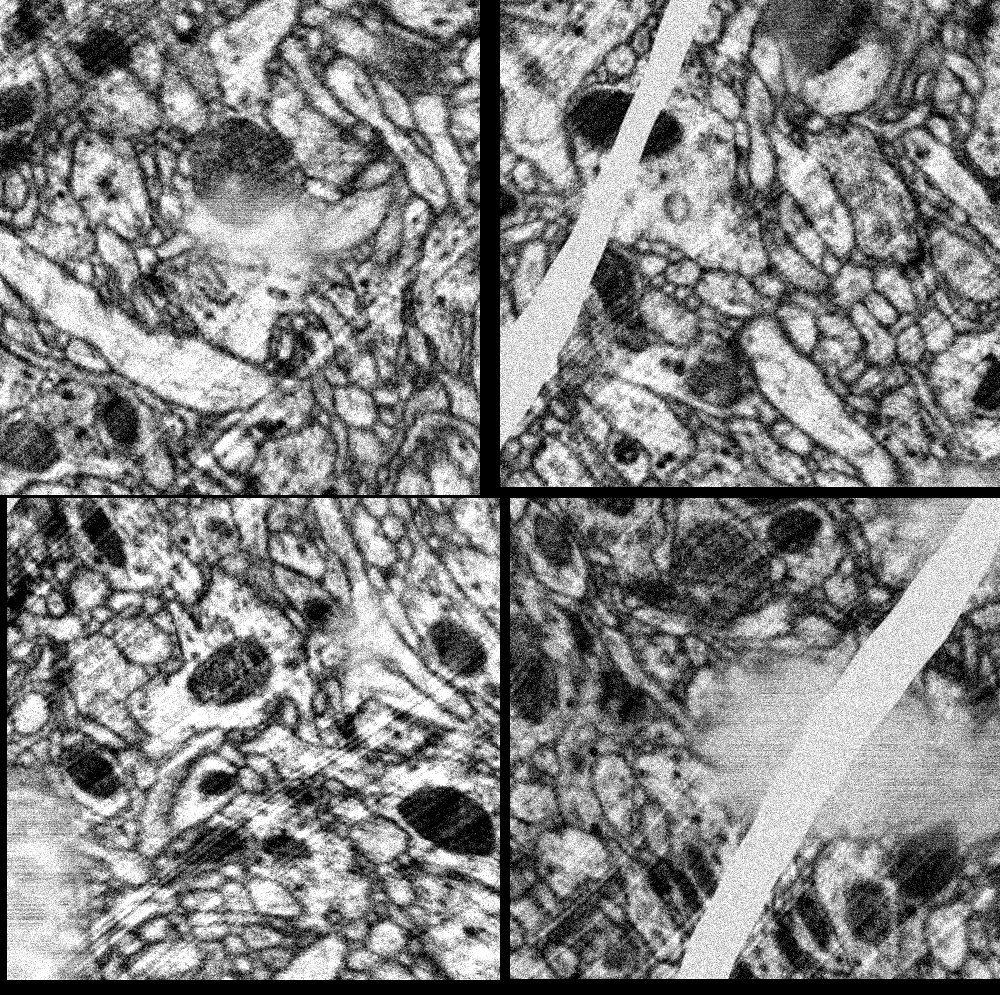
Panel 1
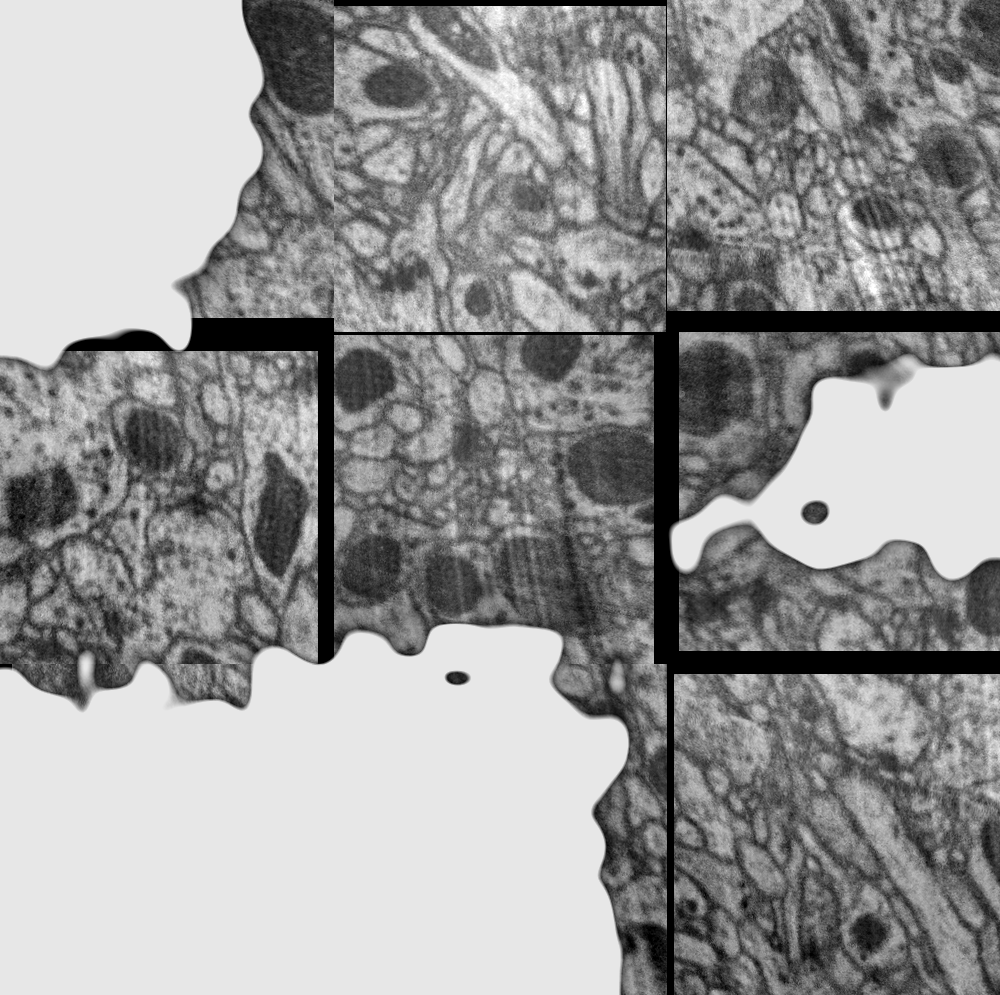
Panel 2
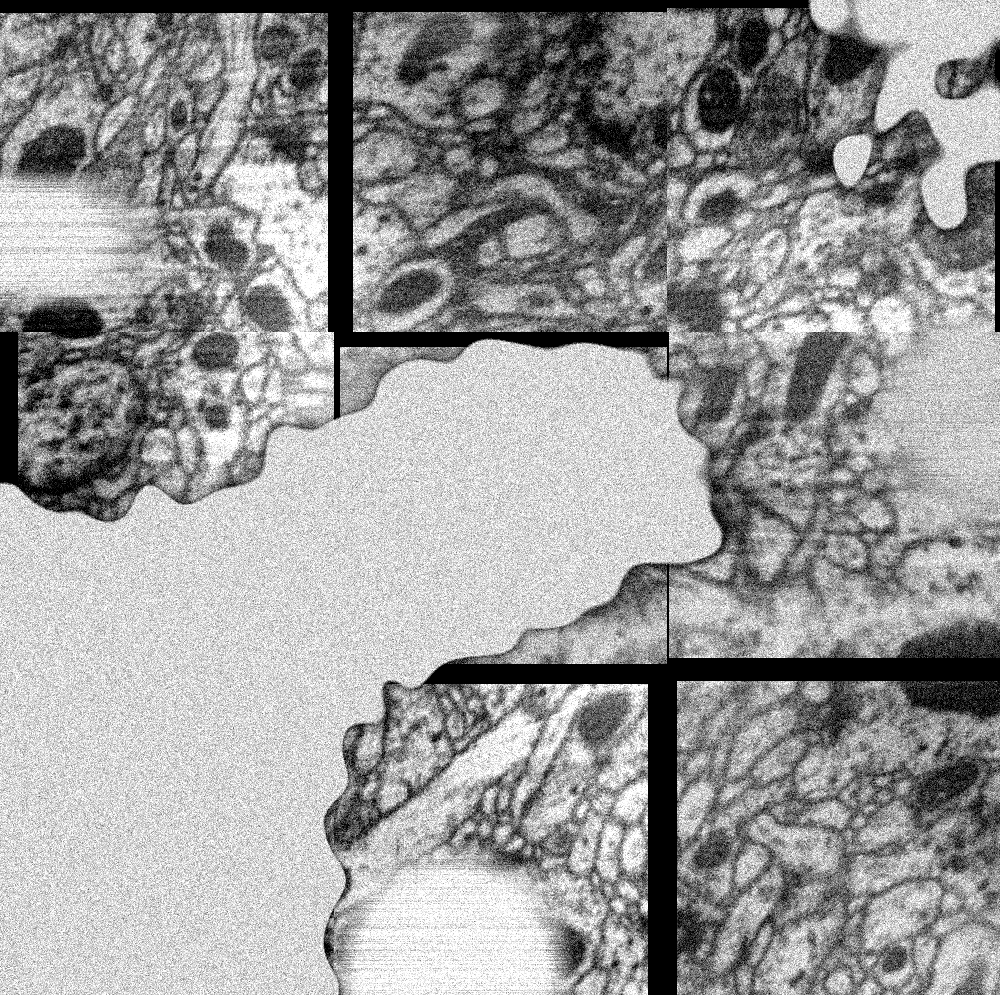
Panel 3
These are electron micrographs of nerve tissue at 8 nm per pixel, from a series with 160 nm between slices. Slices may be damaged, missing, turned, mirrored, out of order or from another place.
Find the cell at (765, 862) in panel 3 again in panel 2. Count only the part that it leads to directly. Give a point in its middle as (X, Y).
(651, 173)

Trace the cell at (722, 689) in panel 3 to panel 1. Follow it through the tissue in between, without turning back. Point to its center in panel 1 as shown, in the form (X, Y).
(883, 208)

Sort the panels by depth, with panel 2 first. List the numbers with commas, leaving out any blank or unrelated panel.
2, 1, 3

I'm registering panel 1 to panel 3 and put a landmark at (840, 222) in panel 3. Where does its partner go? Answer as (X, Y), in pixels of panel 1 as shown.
(643, 661)

